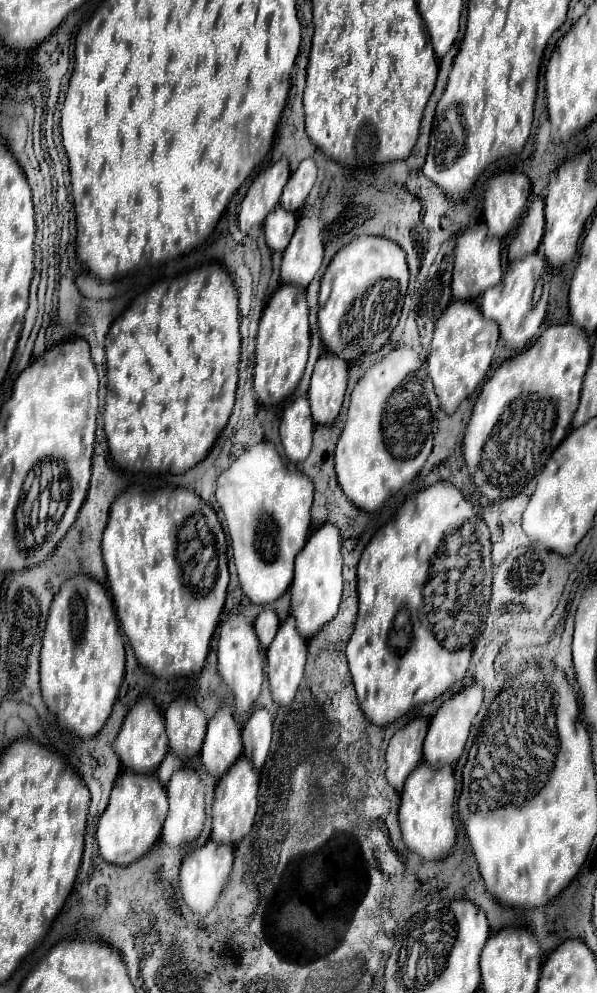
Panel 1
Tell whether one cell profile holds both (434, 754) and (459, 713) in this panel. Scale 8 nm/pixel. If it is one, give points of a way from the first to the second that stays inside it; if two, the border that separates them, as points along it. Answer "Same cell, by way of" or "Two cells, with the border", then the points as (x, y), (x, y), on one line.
Same cell, by way of (449, 739)

